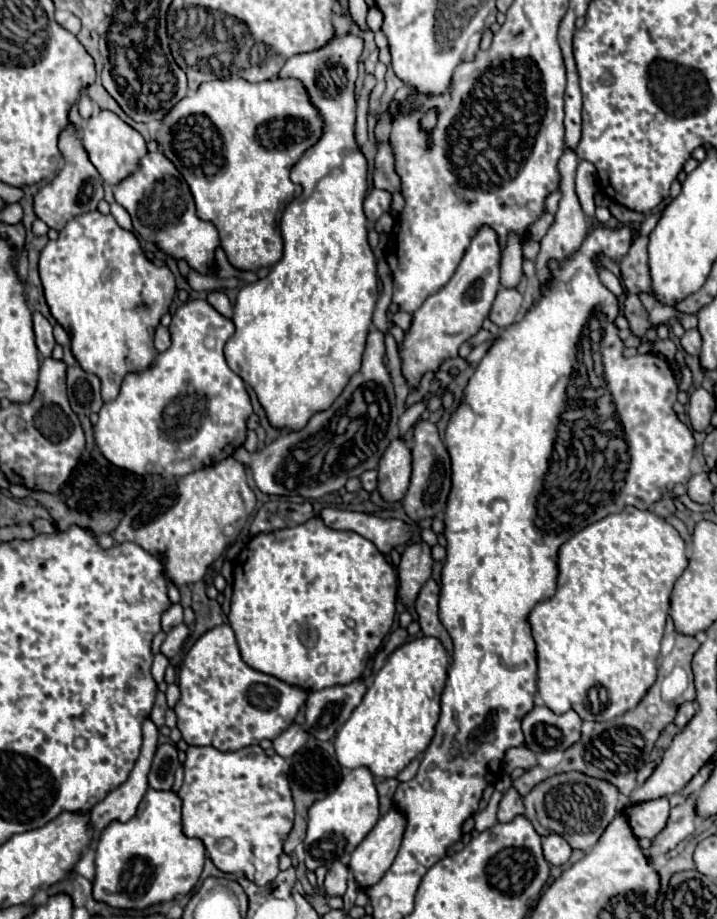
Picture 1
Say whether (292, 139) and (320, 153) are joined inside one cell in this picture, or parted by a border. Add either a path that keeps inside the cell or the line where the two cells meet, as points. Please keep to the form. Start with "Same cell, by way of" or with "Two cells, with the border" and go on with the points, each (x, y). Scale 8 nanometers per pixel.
Two cells, with the border (291, 170), (302, 158), (302, 155), (310, 147), (314, 147), (318, 143), (323, 135), (324, 124)

